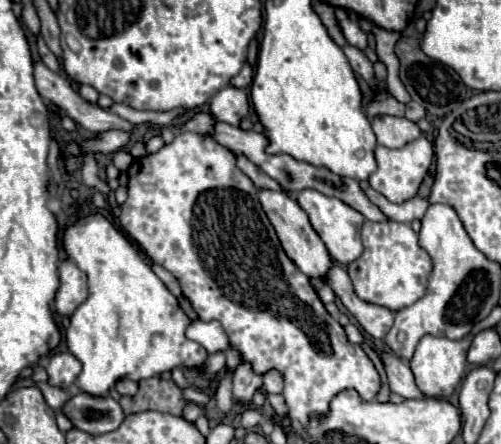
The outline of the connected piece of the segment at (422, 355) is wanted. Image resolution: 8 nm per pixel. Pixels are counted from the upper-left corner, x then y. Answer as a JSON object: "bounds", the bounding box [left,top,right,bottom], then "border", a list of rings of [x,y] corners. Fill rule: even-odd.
{"bounds":[409,335,471,399],"border":[[[425,335],[411,361],[409,361],[409,367],[415,375],[415,383],[419,387],[419,391],[425,395],[425,397],[435,397],[435,399],[449,399],[453,395],[453,391],[457,389],[463,373],[465,373],[465,365],[467,365],[467,349],[471,345],[471,337],[465,337],[461,341],[451,341],[451,339],[445,339],[445,337],[433,337],[433,335]]]}

